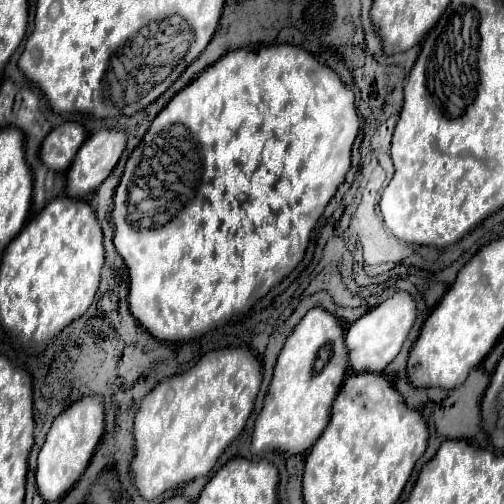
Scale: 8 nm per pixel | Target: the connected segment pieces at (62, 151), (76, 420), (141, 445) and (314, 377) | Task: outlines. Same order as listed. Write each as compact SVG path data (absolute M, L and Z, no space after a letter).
M65 122L49 132L41 144L41 160L49 170L65 172L81 144L85 142L85 128L77 122Z
M83 396L79 402L71 404L65 412L61 412L53 420L45 436L45 444L39 452L37 472L35 472L39 496L45 502L63 498L73 488L73 484L81 478L103 436L103 426L105 426L105 408L101 396Z
M221 348L221 350L213 350L213 352L207 352L205 356L201 356L201 360L197 362L195 368L183 372L183 374L177 374L177 376L171 376L167 380L163 380L161 384L157 384L141 402L141 408L137 410L135 414L135 458L131 462L131 470L133 470L133 478L135 478L135 486L139 490L139 494L145 498L145 500L155 500L159 496L163 496L167 490L171 488L177 488L189 480L195 480L199 476L207 476L209 470L215 466L217 458L223 454L223 450L239 436L239 432L243 430L251 410L253 410L253 402L259 394L259 386L261 386L261 362L259 358L249 350L249 348Z
M323 308L309 310L297 324L277 358L263 410L255 420L251 442L253 454L261 450L301 454L323 434L331 416L333 400L349 368L349 354L343 338L345 332L339 318Z

